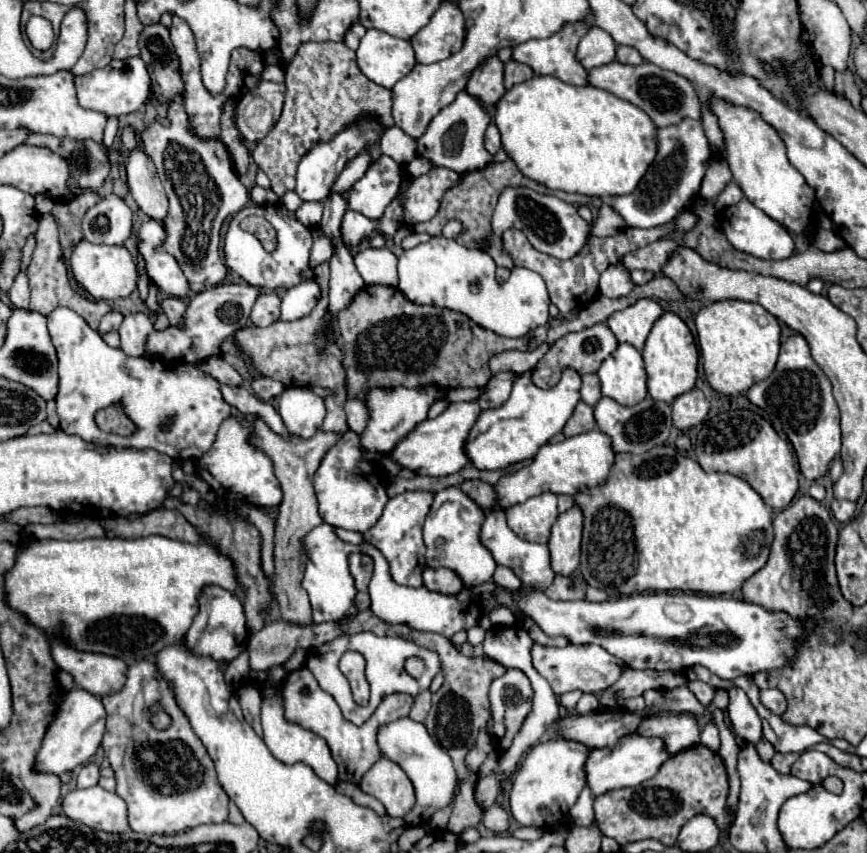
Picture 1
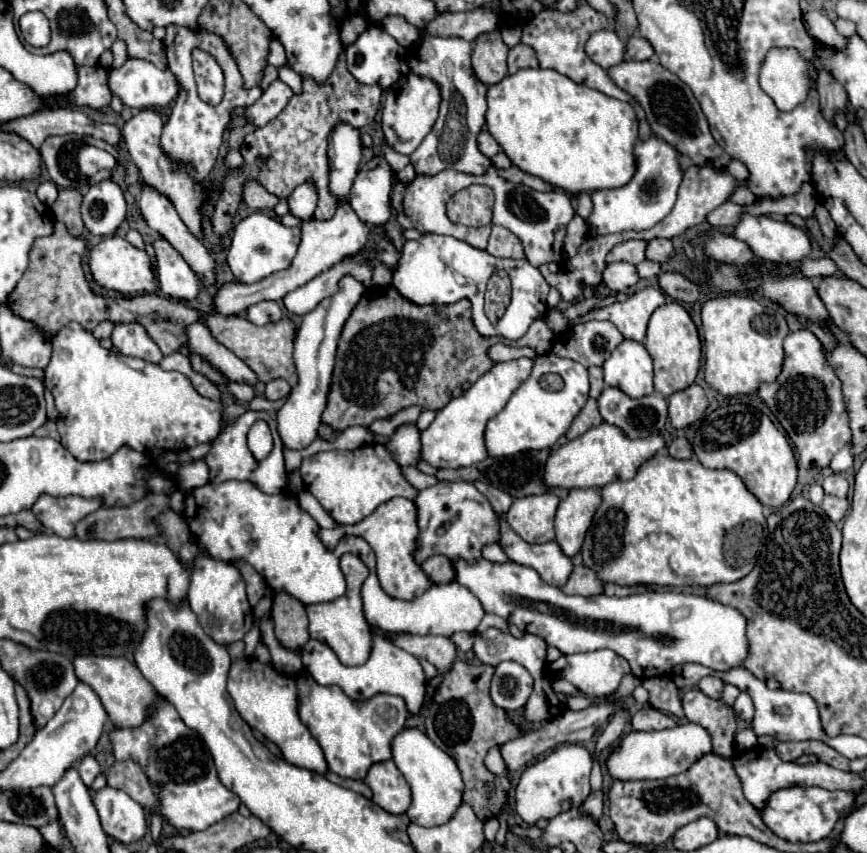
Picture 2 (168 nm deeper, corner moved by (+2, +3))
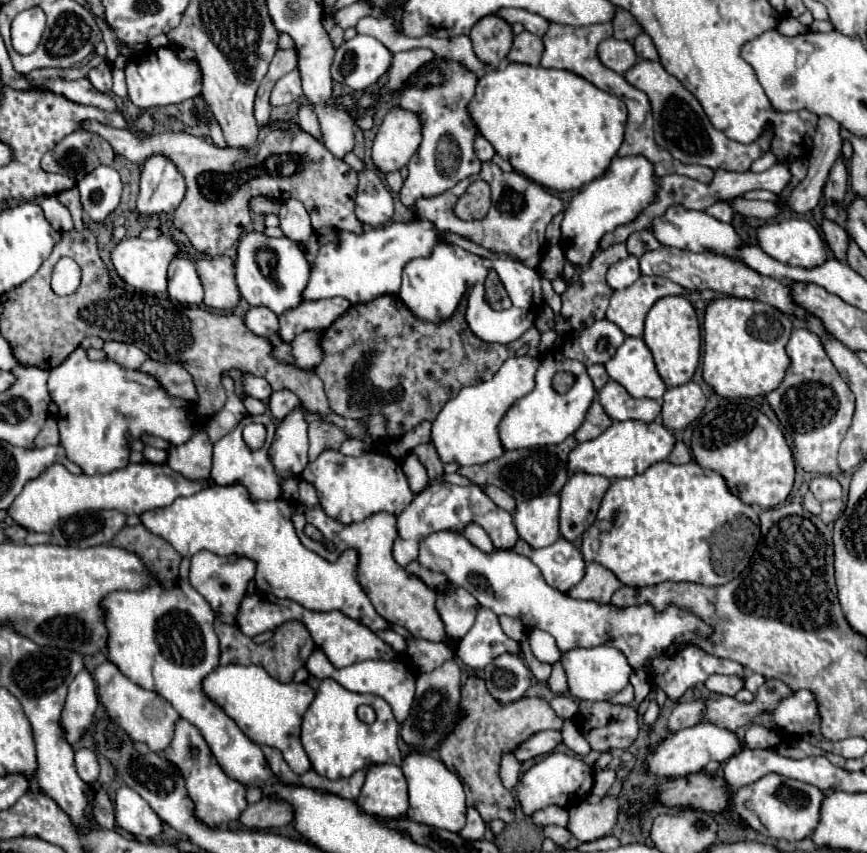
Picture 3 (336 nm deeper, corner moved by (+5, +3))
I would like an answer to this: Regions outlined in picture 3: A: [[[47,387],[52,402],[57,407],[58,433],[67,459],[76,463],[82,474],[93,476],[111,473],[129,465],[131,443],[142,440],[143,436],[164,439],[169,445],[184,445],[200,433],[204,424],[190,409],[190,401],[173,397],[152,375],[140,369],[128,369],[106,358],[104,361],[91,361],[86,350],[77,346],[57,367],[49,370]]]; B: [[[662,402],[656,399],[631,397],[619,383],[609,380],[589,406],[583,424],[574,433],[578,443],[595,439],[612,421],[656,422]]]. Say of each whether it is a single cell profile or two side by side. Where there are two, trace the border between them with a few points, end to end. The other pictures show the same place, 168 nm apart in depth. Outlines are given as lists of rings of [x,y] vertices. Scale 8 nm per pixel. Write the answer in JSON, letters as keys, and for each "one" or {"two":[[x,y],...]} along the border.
{"A":"one","B":{"two":[[597,397],[598,403],[611,421]]}}

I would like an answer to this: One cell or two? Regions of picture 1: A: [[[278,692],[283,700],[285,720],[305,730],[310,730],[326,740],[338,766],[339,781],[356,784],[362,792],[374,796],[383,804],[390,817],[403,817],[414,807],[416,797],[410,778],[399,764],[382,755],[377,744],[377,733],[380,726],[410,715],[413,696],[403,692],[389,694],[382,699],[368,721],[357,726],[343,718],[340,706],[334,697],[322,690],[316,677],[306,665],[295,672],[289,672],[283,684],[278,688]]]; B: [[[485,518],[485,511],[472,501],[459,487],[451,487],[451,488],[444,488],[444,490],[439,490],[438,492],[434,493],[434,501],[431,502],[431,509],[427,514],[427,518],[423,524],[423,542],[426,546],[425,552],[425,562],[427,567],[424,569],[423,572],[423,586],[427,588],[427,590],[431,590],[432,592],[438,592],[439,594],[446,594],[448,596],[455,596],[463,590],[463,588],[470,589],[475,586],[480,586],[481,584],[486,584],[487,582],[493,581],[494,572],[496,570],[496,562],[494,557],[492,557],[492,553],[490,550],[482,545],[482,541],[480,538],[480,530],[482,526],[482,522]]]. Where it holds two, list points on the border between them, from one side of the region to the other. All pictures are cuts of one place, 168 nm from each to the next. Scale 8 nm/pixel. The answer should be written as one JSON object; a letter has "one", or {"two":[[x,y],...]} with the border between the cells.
{"A":{"two":[[382,756],[363,774],[358,784]]},"B":{"two":[[427,567],[443,566],[451,569],[464,587]]}}

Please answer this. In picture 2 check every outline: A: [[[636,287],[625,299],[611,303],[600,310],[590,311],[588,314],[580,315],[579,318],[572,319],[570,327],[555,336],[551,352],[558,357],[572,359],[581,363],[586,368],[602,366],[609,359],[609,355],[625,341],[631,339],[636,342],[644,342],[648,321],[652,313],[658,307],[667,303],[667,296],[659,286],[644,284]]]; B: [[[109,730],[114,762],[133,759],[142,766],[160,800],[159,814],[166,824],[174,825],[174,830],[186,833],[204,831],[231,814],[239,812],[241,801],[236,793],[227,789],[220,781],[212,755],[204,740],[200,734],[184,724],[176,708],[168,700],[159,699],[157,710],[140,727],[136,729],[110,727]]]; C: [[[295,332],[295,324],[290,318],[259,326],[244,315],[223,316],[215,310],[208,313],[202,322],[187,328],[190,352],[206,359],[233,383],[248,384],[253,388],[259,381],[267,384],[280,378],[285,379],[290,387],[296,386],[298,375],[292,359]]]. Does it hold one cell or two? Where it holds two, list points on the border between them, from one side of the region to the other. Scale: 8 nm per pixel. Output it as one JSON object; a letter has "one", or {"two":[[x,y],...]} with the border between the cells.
{"A":{"two":[[570,327],[576,323],[585,322],[588,319],[607,319],[625,338]]},"B":"one","C":{"two":[[202,322],[211,336],[239,357],[255,373],[259,380]]}}

